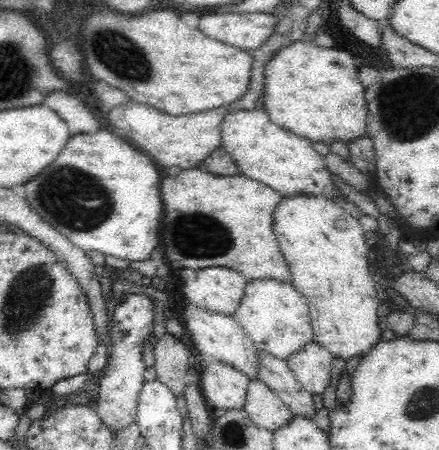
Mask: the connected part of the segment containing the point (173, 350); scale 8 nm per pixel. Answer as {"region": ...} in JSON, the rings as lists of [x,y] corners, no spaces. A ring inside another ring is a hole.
{"region":[[[168,334],[158,341],[153,351],[157,379],[175,394],[177,400],[183,400],[193,351],[184,338],[174,339]]]}

